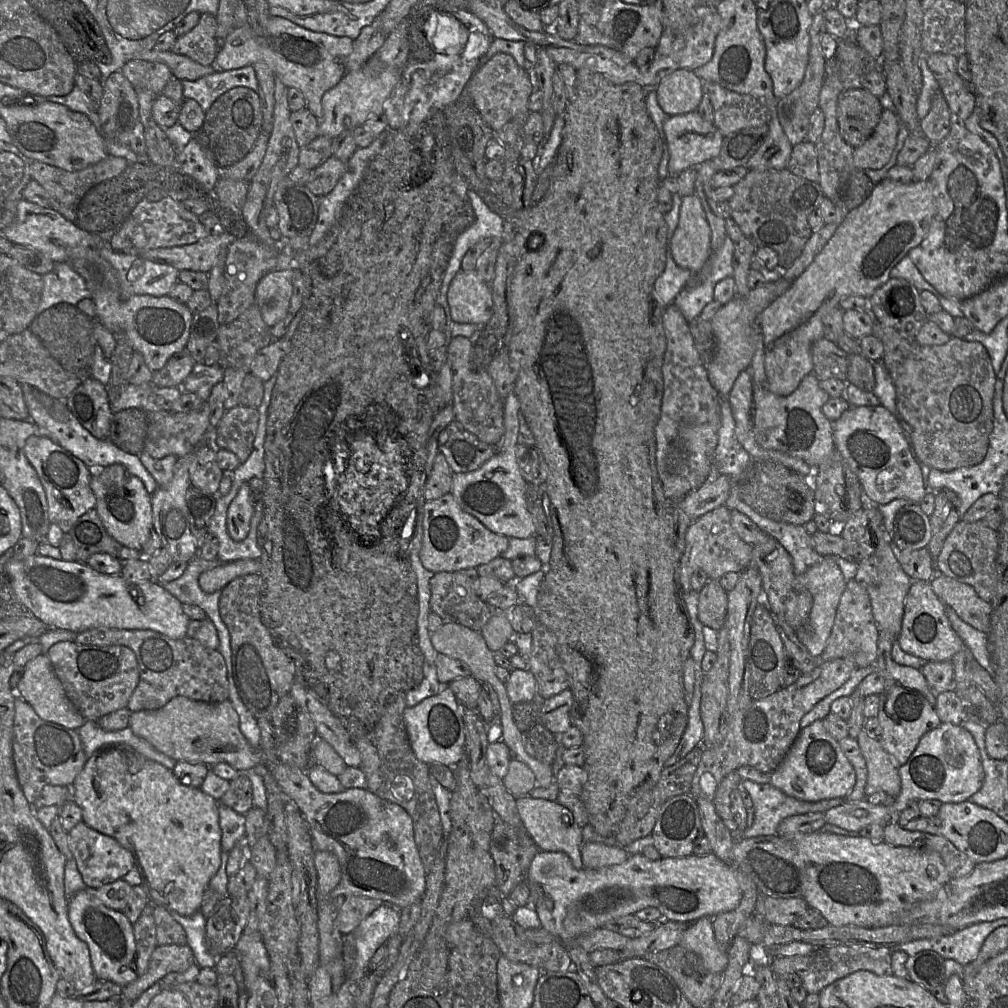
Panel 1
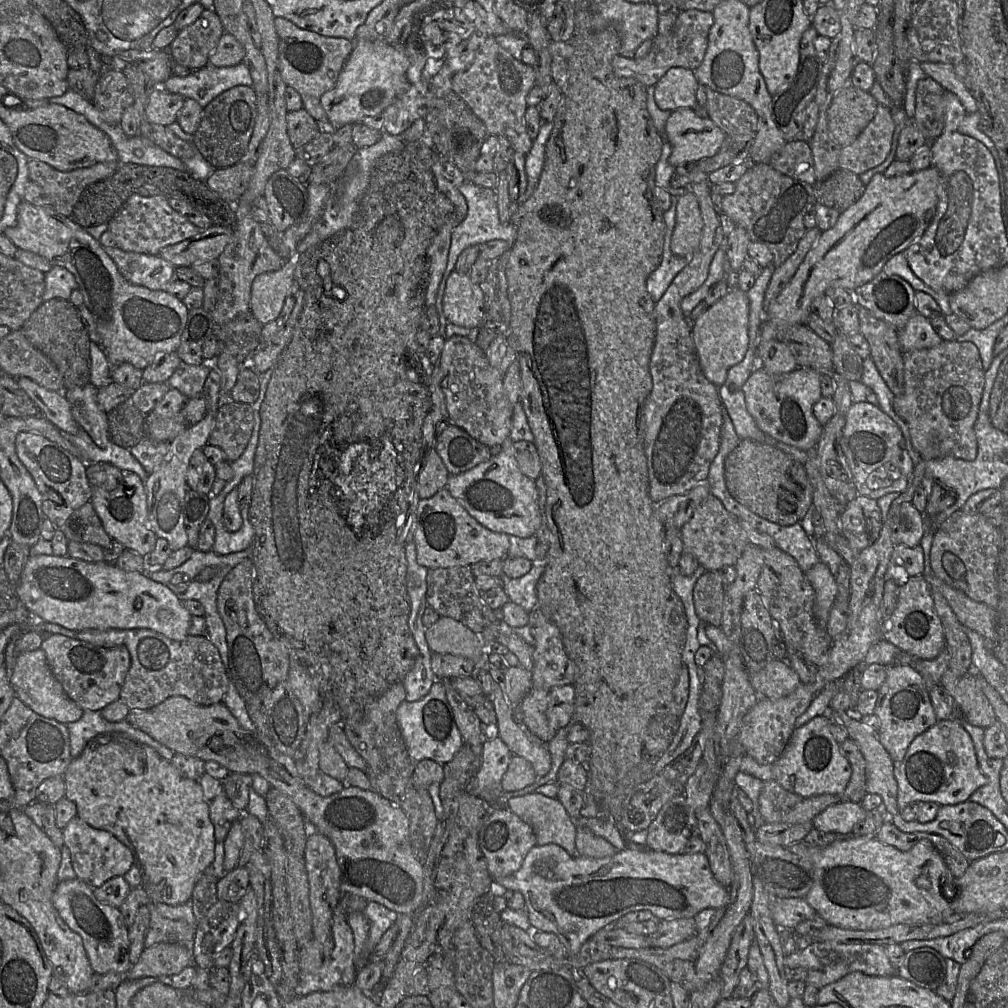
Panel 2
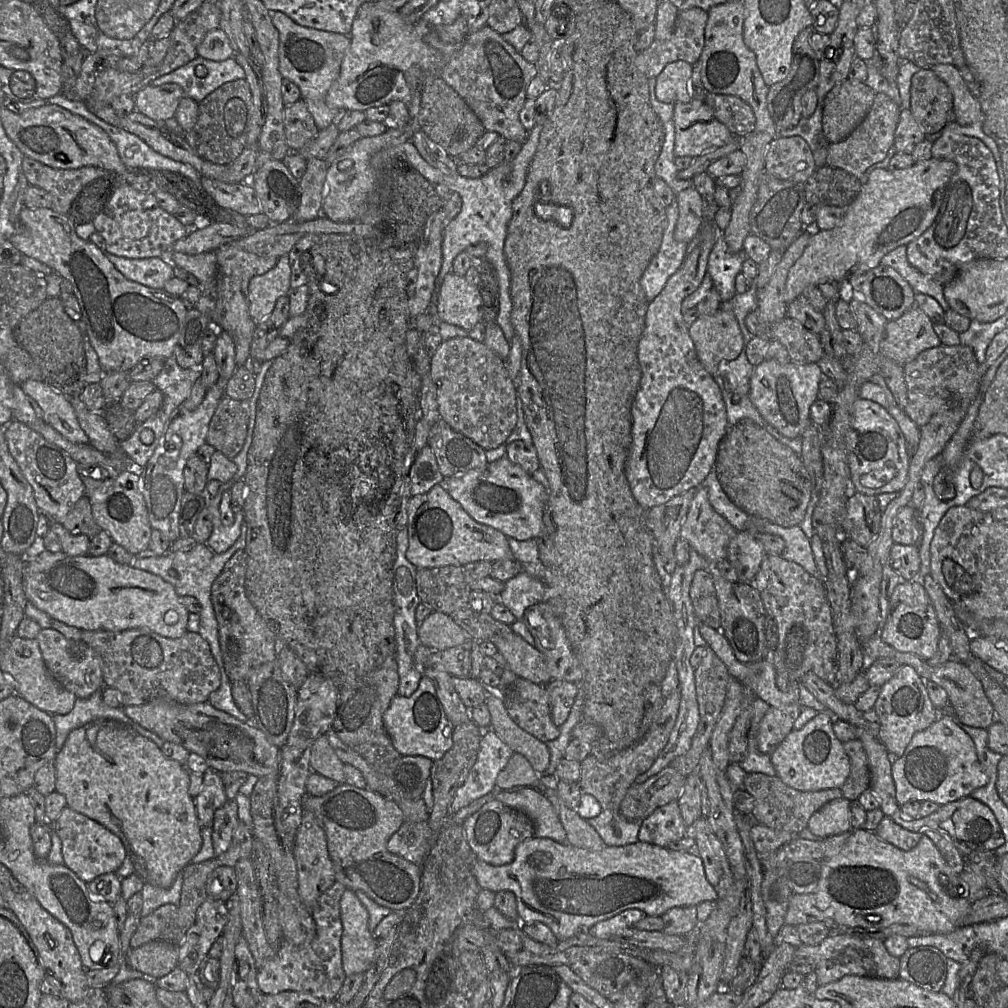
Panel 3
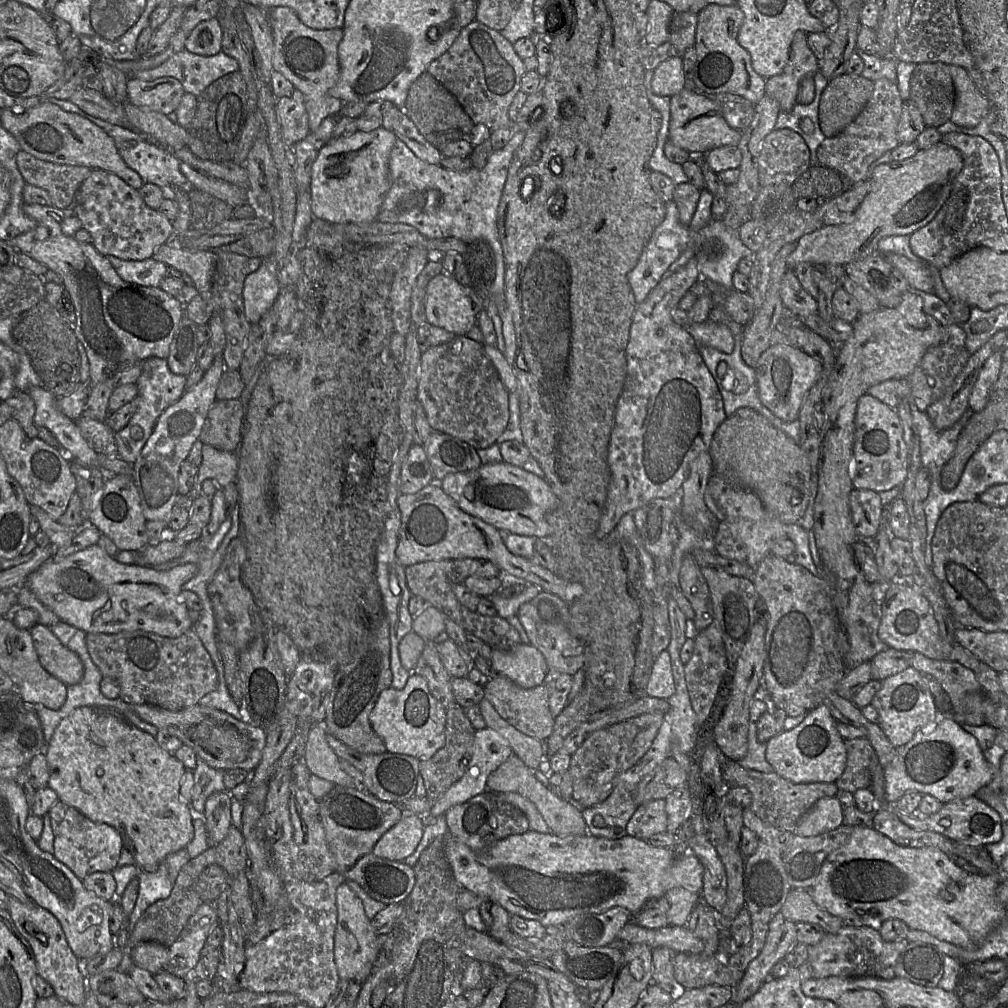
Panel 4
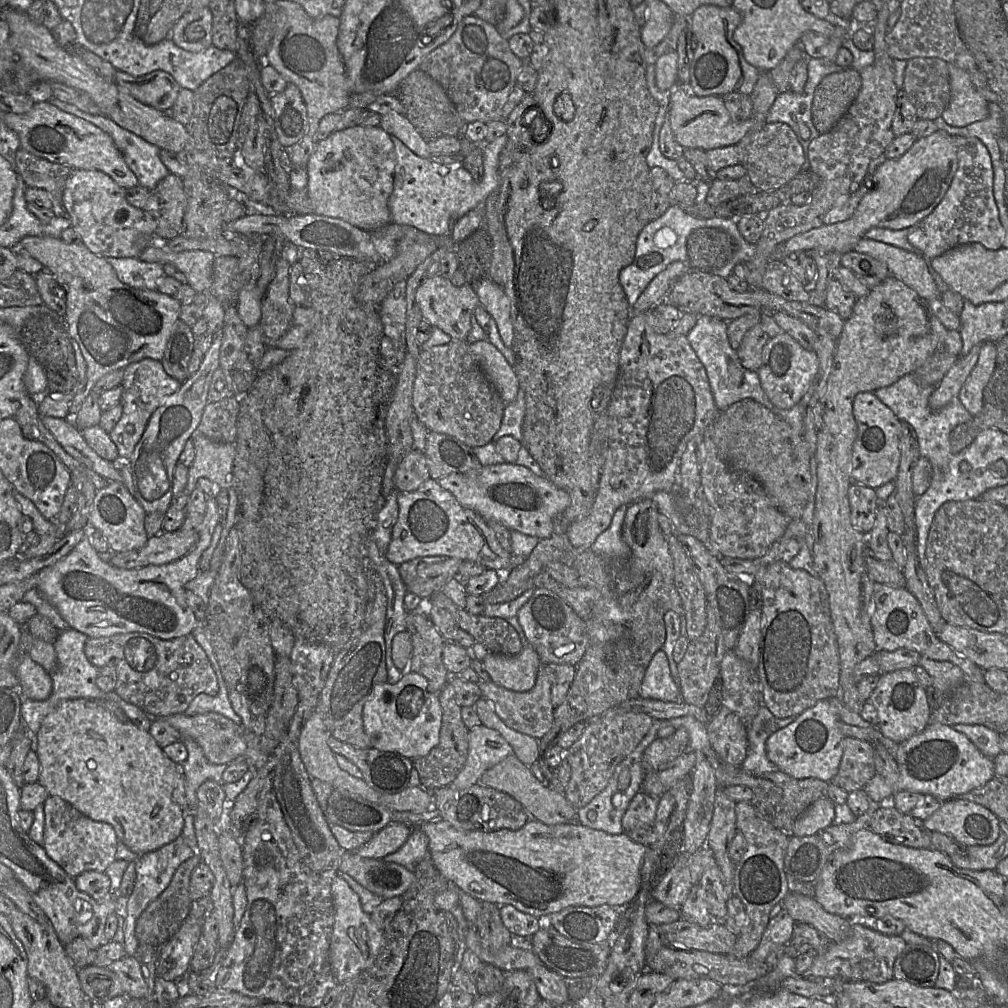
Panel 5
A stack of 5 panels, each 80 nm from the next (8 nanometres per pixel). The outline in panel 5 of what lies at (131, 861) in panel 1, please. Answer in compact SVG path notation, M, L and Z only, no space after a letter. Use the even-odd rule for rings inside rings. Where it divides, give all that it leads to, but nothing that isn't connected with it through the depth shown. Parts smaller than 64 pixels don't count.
M57 796L44 802L43 848L70 877L88 871L105 872L116 860L118 837L114 828L105 822L94 821Z

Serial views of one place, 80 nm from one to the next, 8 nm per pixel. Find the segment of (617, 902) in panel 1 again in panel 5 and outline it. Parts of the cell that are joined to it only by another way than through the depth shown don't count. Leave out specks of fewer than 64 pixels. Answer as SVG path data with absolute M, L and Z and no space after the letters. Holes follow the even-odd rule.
M441 818L414 828L427 835L429 856L440 874L450 883L481 902L512 905L537 918L547 917L571 906L609 905L618 909L625 908L636 899L642 886L640 869L648 846L633 841L625 832L608 834L577 821L546 825L534 818L529 818L518 830L465 831L453 827Z

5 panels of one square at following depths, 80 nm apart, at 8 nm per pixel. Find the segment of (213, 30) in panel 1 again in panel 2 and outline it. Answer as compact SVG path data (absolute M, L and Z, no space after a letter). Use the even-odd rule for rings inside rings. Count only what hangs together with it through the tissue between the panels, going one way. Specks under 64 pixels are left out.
M204 9L191 25L177 32L168 53L173 62L197 70L210 65L209 55L216 48L224 29L213 9Z

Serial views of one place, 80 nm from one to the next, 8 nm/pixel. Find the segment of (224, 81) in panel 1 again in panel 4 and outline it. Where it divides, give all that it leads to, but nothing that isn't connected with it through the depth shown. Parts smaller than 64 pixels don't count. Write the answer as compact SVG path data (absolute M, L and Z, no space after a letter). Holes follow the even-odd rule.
M184 49L159 66L136 73L136 78L152 81L160 77L173 77L182 84L185 92L198 97L212 82L238 70L238 61L223 51L213 56L203 56Z

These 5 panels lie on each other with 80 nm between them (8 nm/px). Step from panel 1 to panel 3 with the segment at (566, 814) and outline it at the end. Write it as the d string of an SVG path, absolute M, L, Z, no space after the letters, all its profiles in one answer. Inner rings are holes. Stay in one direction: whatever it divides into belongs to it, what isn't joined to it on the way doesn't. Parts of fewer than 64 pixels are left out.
M523 787L495 790L490 795L504 805L525 813L533 822L534 836L568 843L559 816L543 791Z

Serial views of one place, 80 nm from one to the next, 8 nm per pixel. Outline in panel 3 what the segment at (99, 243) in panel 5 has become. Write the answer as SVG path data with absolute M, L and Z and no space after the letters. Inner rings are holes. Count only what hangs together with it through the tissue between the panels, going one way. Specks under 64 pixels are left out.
M129 184L118 186L111 193L92 224L96 233L104 239L105 252L130 259L166 257L167 253L178 240L186 236L190 230L195 229L185 227L175 216L163 210L152 193L139 192Z

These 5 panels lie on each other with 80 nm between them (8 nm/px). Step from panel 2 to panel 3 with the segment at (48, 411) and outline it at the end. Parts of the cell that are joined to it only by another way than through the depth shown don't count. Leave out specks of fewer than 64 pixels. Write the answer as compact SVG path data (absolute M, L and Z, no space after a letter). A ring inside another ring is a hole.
M29 379L19 386L37 403L47 425L70 442L89 444L67 396L53 390L43 381Z

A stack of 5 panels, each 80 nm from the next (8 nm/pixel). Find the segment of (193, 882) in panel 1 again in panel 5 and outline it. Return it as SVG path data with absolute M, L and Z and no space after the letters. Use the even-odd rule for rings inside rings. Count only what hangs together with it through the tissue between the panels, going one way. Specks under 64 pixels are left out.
M86 698L65 700L61 702L52 713L43 719L38 732L34 736L34 751L37 754L40 764L38 783L46 788L49 795L63 799L79 812L94 821L110 824L114 828L118 840L124 843L138 856L155 851L182 835L185 811L172 798L172 792L179 777L181 777L180 765L177 765L170 760L151 734L148 731L142 730L129 720L124 711L117 704L102 699Z

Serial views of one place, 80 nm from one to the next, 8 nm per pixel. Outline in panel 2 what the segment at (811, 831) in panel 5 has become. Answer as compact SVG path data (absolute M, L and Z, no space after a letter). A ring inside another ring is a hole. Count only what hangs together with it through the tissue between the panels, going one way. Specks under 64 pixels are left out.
M842 801L829 806L813 820L813 828L821 832L852 833L854 826L867 816L860 803Z

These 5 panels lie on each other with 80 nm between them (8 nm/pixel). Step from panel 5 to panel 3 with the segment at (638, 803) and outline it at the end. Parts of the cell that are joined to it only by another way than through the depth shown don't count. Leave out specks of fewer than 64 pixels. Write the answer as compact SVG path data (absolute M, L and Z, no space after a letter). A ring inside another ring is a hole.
M677 801L657 808L640 823L638 840L667 848L671 843L683 839L689 832L681 816Z

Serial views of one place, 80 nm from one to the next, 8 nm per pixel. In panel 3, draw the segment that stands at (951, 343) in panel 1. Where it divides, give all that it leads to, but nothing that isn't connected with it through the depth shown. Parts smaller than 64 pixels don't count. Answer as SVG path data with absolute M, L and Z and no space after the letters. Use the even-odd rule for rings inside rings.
M962 344L925 350L904 364L904 379L907 387L905 414L921 429L938 413L947 414L961 423L972 402L980 393L981 378L979 363L974 351Z

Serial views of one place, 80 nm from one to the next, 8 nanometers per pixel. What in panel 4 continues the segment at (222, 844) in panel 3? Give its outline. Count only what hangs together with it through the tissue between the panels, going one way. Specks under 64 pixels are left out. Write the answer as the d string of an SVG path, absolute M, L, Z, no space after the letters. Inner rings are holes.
M228 791L214 793L205 802L204 818L211 845L218 845L232 826L232 798Z

